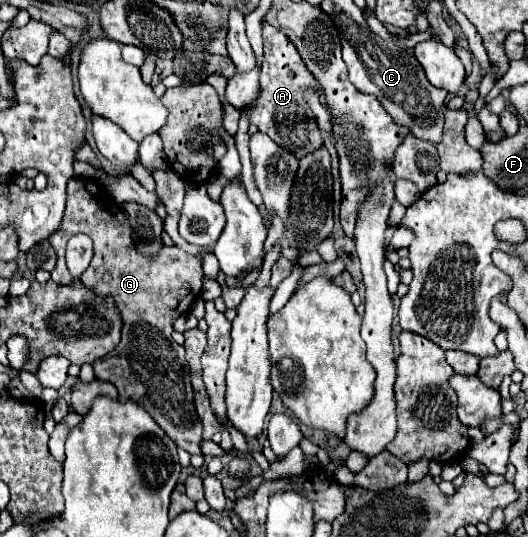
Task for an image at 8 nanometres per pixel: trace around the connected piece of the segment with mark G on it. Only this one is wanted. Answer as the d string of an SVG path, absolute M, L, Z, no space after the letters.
M73 178L69 182L67 210L57 234L51 236L51 246L57 252L57 266L51 272L51 280L57 284L71 284L75 280L65 264L65 246L71 236L79 232L87 234L93 240L93 260L79 280L97 296L111 296L123 320L121 342L113 354L93 362L95 376L115 384L121 400L131 398L139 402L177 444L177 448L203 456L203 426L193 402L185 348L171 338L173 320L187 314L201 292L201 260L185 254L177 246L163 246L157 262L143 258L133 248L127 218L115 218L111 208L113 200L95 180Z

